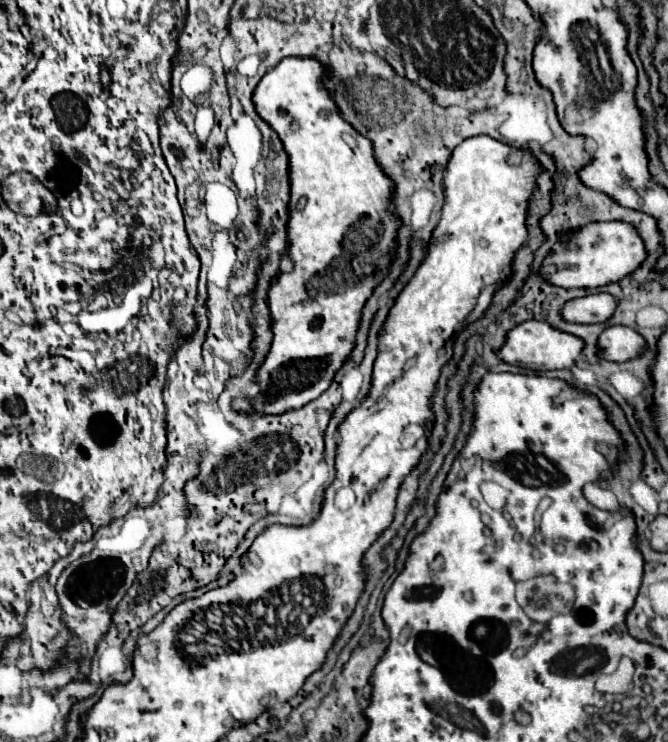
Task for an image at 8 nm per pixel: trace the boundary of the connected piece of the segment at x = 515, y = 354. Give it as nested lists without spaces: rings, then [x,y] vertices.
[[[528,320],[508,332],[506,344],[500,348],[498,356],[508,364],[514,364],[514,366],[520,366],[526,370],[544,372],[544,370],[572,368],[582,350],[584,350],[584,340],[580,340],[578,336],[572,336],[568,332],[560,332],[558,328],[552,328],[550,324],[544,324],[538,320]]]

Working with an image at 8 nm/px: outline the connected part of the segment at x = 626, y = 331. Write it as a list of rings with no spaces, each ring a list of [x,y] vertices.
[[[608,326],[600,334],[600,350],[604,360],[612,362],[628,362],[644,352],[644,336],[640,336],[634,328],[628,326]]]

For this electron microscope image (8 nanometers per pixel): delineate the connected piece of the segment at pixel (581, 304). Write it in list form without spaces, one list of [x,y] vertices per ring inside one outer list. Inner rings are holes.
[[[592,294],[584,298],[574,298],[562,308],[562,316],[568,322],[580,324],[602,324],[608,322],[608,316],[616,312],[616,300],[608,294]]]

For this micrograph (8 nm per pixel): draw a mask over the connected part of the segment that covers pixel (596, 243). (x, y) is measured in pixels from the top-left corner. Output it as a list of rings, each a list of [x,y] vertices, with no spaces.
[[[594,222],[582,226],[560,252],[548,256],[542,266],[544,278],[562,288],[598,288],[630,276],[646,260],[648,252],[636,228],[628,222]]]

